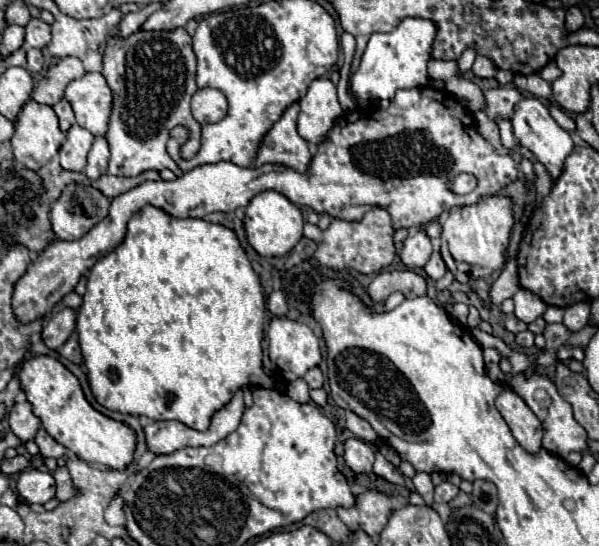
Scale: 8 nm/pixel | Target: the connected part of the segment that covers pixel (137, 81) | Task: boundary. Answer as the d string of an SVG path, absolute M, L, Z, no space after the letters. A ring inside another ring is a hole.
M138 28L128 38L108 38L104 52L104 78L114 94L114 110L106 140L110 144L108 172L114 176L138 176L146 170L170 168L182 176L178 164L166 152L170 130L178 124L190 130L190 140L182 146L182 158L194 158L200 150L200 124L190 112L190 98L196 86L196 58L192 38L184 28L146 32Z

